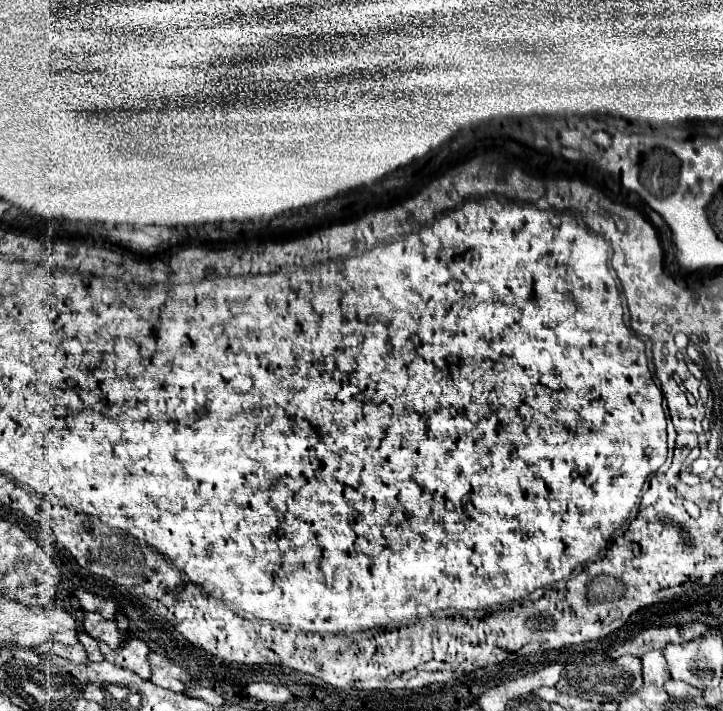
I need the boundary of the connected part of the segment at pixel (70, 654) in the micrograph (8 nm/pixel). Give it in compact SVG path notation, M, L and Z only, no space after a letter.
M52 642L50 644L50 650L60 656L60 658L66 658L66 660L72 660L76 664L90 664L88 656L86 656L86 650L80 642L76 642L74 646L66 646L66 644L60 644L60 642Z

